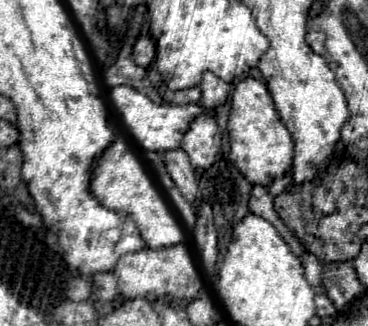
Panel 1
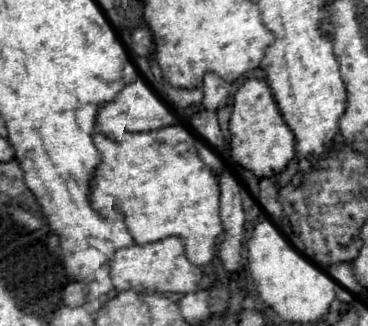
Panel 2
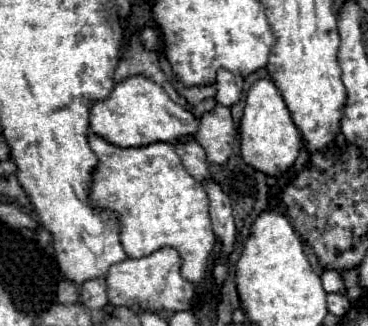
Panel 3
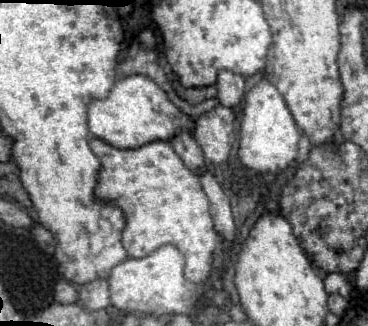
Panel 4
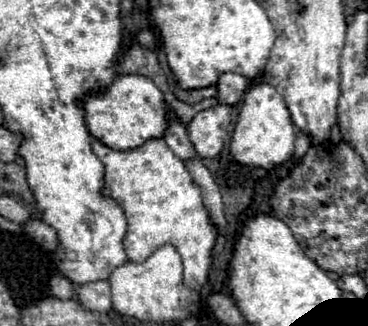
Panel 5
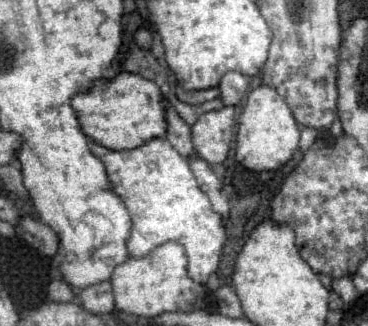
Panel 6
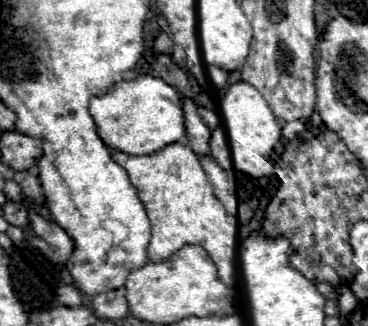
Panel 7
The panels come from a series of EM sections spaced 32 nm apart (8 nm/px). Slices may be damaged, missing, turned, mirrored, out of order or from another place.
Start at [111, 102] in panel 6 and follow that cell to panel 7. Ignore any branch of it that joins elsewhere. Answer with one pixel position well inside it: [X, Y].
[141, 117]

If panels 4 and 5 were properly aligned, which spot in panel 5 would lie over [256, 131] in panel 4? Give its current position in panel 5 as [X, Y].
[251, 129]

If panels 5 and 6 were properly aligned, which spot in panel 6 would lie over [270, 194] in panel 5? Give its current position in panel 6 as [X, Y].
[276, 196]

